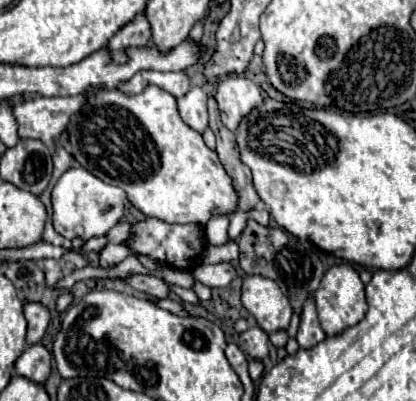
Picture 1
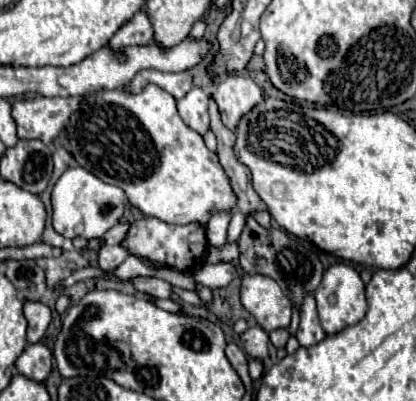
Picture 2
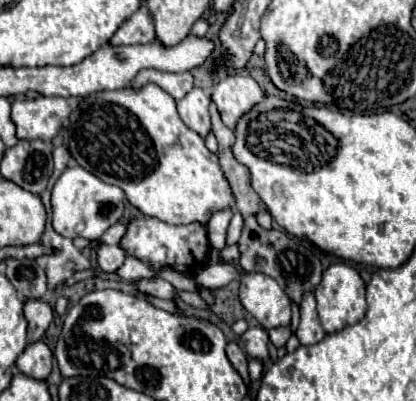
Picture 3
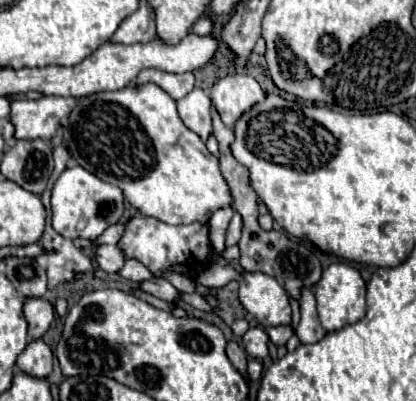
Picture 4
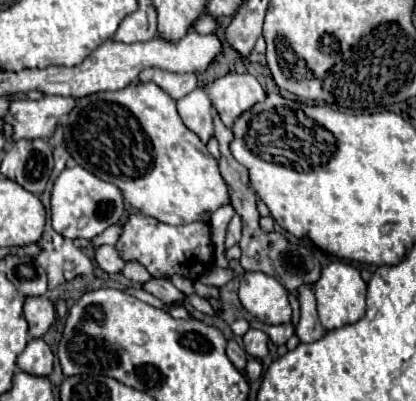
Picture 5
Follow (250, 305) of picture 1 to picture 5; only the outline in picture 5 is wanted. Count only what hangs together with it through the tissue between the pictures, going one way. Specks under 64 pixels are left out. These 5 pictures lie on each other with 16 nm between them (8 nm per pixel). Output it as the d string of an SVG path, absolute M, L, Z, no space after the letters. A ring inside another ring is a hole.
M246 272L240 278L240 302L264 324L286 324L292 318L286 288L264 272Z

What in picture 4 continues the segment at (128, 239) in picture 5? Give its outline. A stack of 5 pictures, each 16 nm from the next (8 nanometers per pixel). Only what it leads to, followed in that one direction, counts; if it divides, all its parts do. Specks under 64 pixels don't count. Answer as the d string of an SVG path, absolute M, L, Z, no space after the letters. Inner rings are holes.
M132 216L126 226L124 234L118 242L118 248L122 250L124 258L142 262L156 278L160 278L166 272L176 272L188 278L196 278L206 266L212 264L212 244L210 244L210 230L208 224L192 222L186 226L170 226L150 216Z

